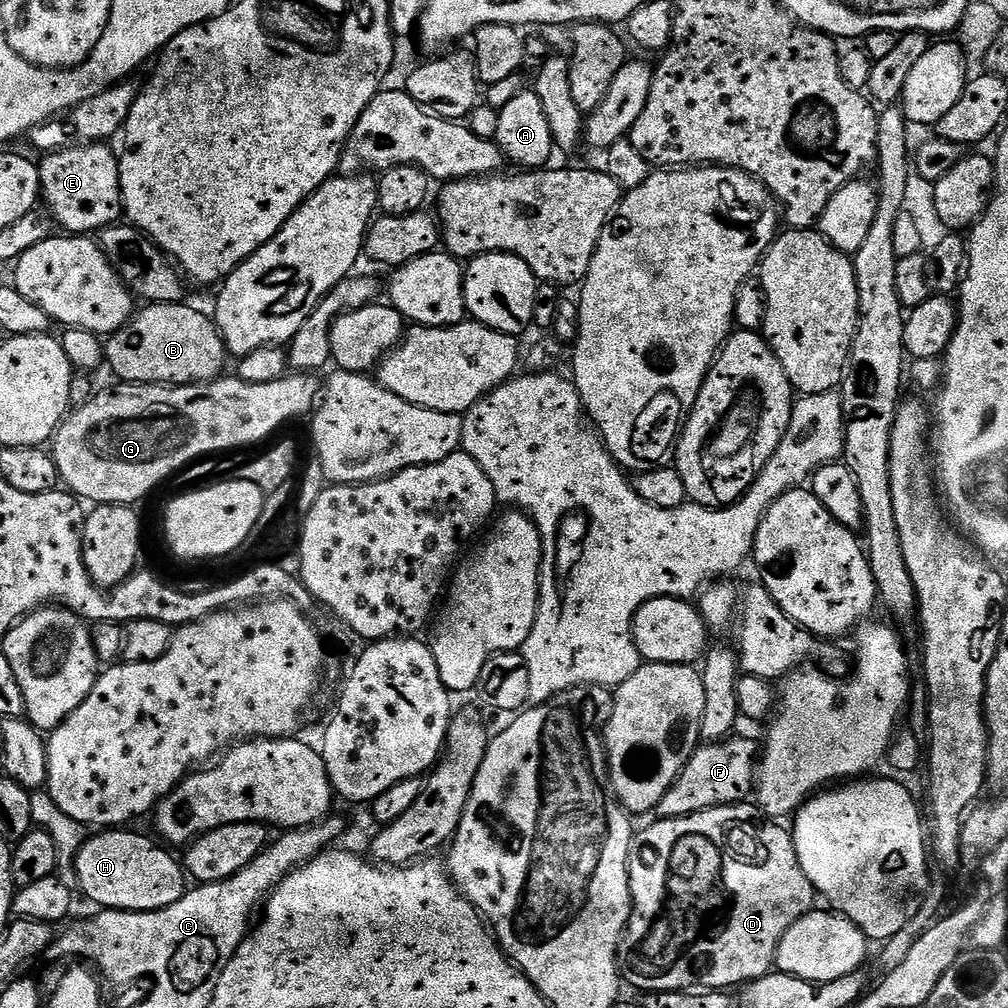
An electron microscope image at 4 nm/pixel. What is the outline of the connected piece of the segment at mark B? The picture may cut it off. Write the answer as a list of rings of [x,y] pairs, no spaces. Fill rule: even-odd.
[[[188,302],[178,304],[149,303],[144,309],[137,311],[132,319],[119,328],[106,340],[106,364],[112,367],[112,372],[120,382],[129,384],[159,384],[161,386],[179,386],[182,384],[207,384],[217,379],[225,371],[224,356],[226,349],[220,332],[216,329],[213,317],[196,308],[191,308]]]

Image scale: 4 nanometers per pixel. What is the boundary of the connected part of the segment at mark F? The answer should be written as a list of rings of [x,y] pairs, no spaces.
[[[729,738],[719,742],[708,742],[697,748],[690,757],[688,764],[680,772],[680,776],[670,786],[668,792],[661,798],[659,815],[664,818],[692,816],[696,812],[705,812],[707,808],[721,806],[736,806],[753,795],[754,785],[758,779],[758,744],[752,740],[736,740]]]

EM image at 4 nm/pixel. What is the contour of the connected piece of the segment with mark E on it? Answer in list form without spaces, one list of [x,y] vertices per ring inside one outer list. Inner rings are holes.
[[[107,143],[82,144],[45,155],[39,161],[43,207],[65,233],[96,234],[121,219],[124,199],[120,193],[120,161],[108,147]]]

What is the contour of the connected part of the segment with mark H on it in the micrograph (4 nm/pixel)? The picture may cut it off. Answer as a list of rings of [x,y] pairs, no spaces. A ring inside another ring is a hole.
[[[104,830],[101,836],[89,835],[85,839],[76,855],[75,883],[104,910],[153,912],[174,906],[186,891],[181,861],[179,864],[163,843],[140,832],[124,831],[128,830]]]

